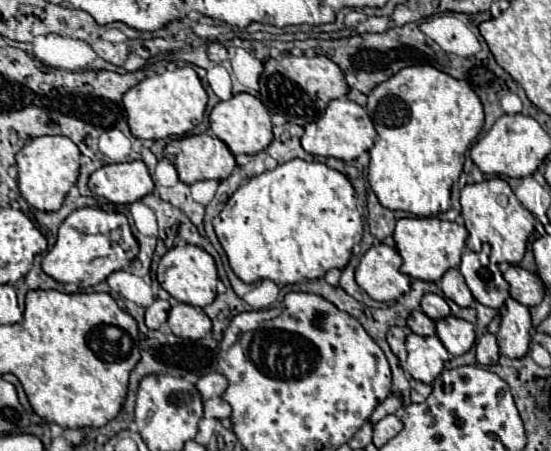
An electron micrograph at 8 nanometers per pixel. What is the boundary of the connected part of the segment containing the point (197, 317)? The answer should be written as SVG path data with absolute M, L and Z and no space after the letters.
M176 304L170 308L168 326L174 336L184 340L200 340L212 330L210 318L190 304Z

